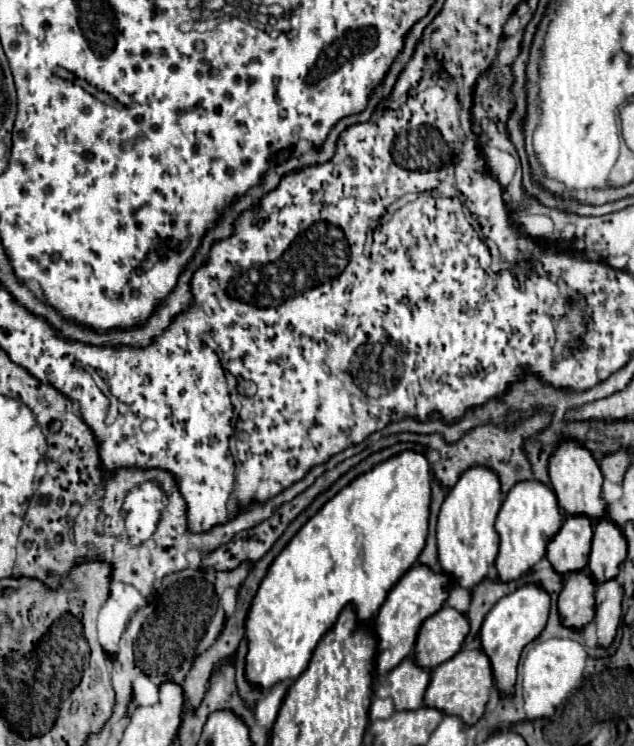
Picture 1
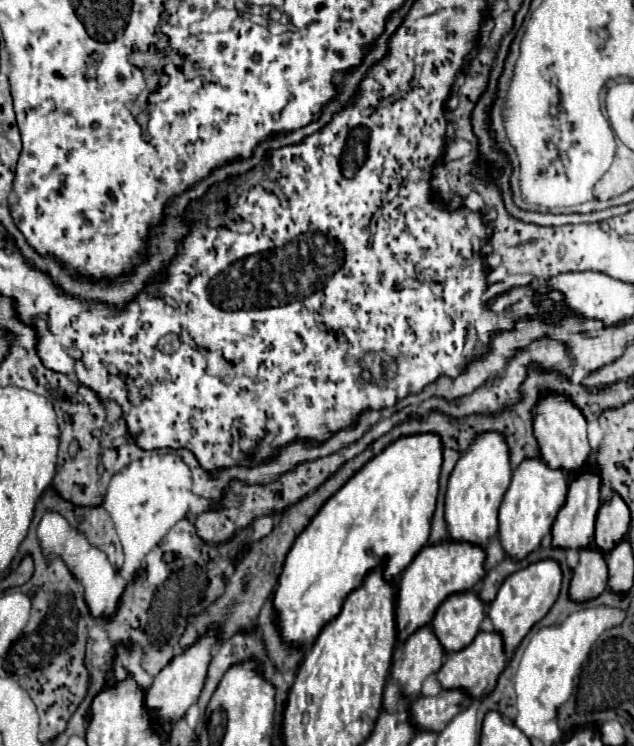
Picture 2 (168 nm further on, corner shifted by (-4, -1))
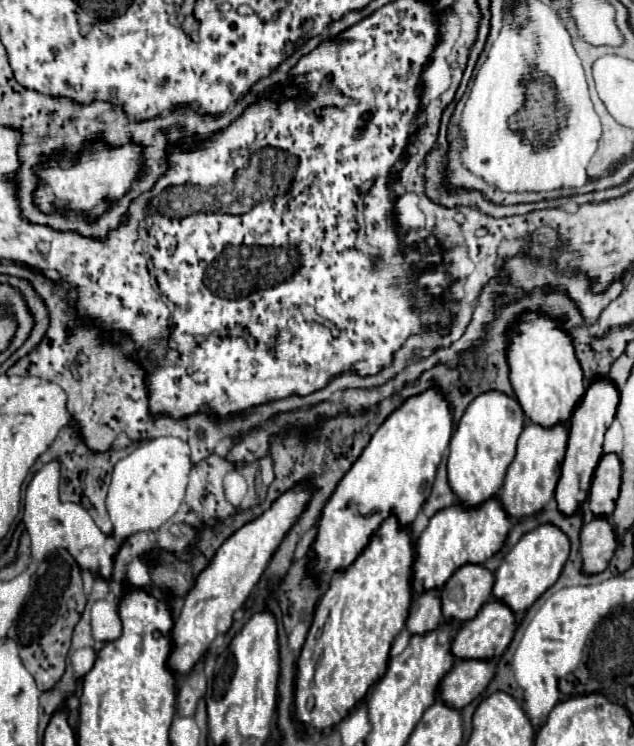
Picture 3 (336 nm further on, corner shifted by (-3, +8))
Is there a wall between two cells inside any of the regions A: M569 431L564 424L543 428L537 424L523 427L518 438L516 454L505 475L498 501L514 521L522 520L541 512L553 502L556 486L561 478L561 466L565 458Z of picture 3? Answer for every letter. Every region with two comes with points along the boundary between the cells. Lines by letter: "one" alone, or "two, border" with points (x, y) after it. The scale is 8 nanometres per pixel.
A: one

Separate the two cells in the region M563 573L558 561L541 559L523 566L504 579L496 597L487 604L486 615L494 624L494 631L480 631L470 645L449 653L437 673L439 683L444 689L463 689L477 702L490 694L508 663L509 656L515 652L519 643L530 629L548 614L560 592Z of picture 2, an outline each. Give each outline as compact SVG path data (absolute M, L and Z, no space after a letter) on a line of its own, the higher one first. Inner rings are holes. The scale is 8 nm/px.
M551 558L524 565L523 569L511 573L504 579L496 597L487 604L486 615L494 624L494 630L501 633L508 656L515 652L530 629L548 614L558 598L562 579L561 565Z
M480 631L470 645L449 653L446 661L437 673L439 683L444 689L463 689L477 702L490 694L508 663L509 656L504 649L504 641L498 631Z

